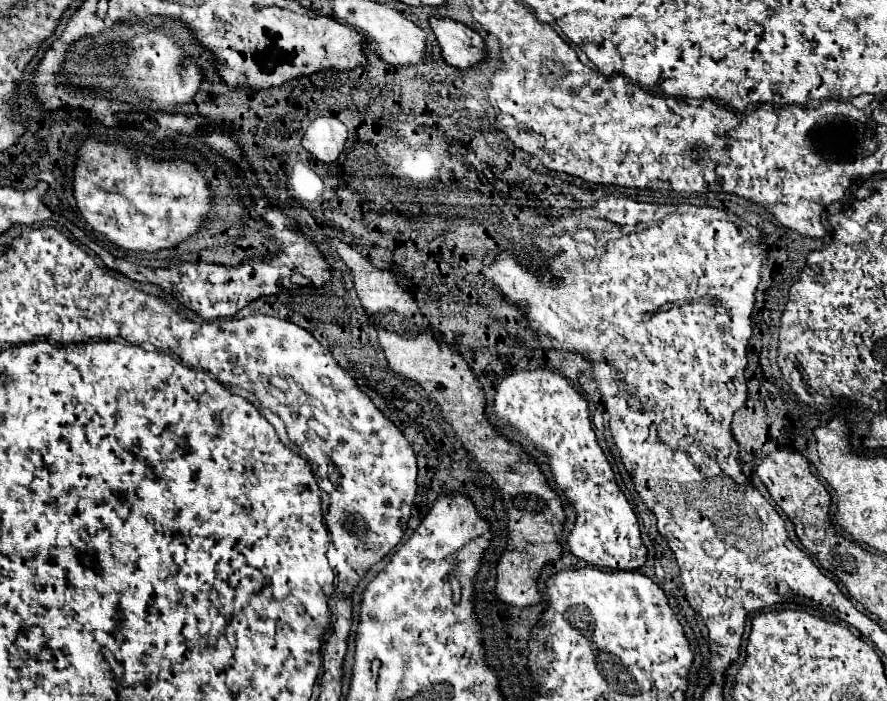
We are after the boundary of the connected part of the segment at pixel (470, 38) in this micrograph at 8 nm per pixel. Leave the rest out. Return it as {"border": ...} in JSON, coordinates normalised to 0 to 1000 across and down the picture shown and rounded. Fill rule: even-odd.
{"border":[[[485,26],[483,34],[496,63],[498,83],[507,94],[528,97],[546,83],[548,66],[541,49],[525,34],[507,26]]]}

